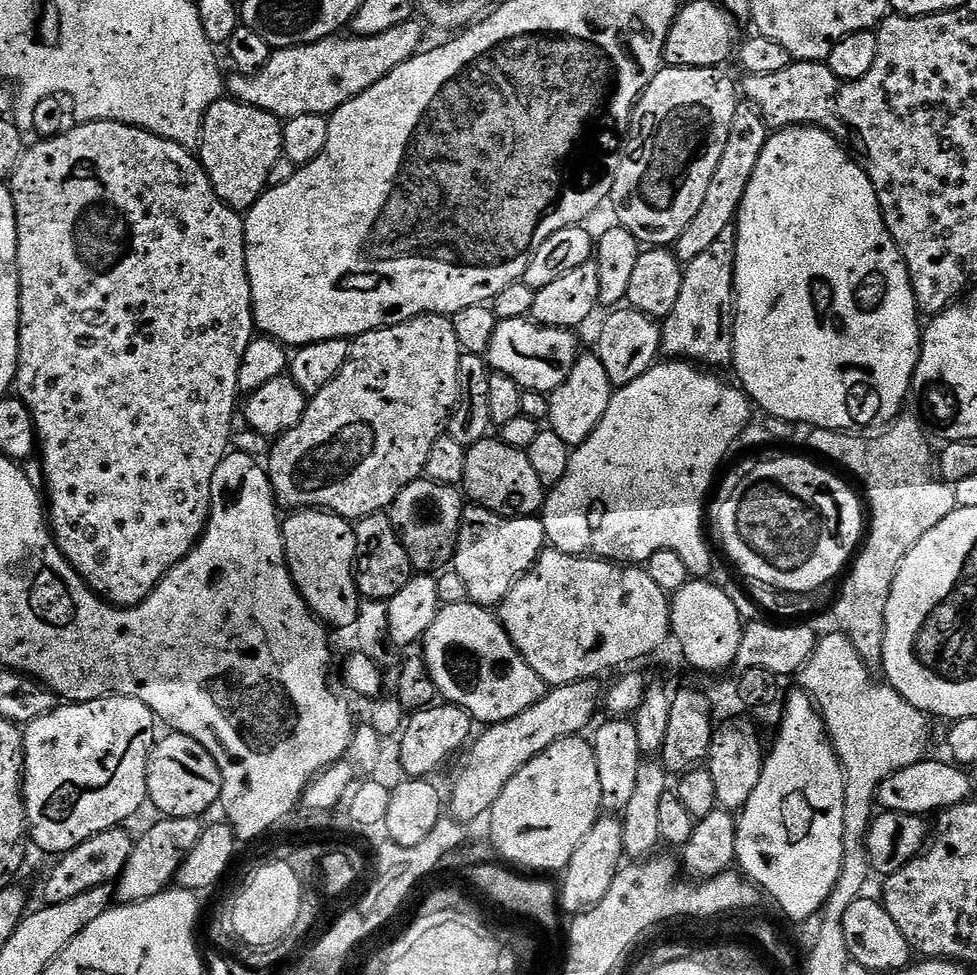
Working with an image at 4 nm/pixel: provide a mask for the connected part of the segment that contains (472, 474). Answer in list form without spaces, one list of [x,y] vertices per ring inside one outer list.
[[[485,438],[468,448],[462,488],[475,507],[485,508],[499,516],[536,516],[543,509],[546,499],[546,489],[542,482],[538,482],[534,466],[530,466],[527,451],[506,446],[499,438]]]

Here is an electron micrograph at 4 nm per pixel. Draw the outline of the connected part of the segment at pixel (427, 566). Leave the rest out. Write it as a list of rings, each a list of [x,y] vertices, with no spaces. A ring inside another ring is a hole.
[[[427,478],[410,482],[394,498],[392,507],[387,509],[388,517],[417,573],[436,574],[453,563],[465,507],[459,487]]]

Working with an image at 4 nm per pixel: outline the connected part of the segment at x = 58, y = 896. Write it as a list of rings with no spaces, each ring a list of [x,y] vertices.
[[[127,827],[111,828],[78,846],[74,850],[63,853],[60,860],[52,868],[48,881],[44,884],[44,904],[70,902],[70,898],[78,898],[78,894],[86,894],[94,890],[94,886],[112,884],[120,879],[122,870],[132,853],[134,836],[128,833]]]

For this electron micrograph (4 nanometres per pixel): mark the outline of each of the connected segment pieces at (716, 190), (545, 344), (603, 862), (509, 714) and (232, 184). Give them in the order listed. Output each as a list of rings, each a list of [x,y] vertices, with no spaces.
[[[747,102],[737,103],[734,110],[734,122],[730,122],[730,135],[726,138],[726,146],[722,150],[722,159],[718,161],[718,170],[714,170],[714,178],[710,178],[710,190],[706,190],[706,202],[698,209],[698,214],[686,230],[676,240],[674,251],[681,265],[688,265],[698,258],[722,234],[722,230],[733,227],[740,215],[742,198],[746,194],[746,186],[750,186],[750,178],[754,178],[754,166],[758,166],[758,158],[762,158],[762,150],[770,135],[767,122],[759,112]]]
[[[510,318],[497,323],[494,338],[486,353],[486,363],[492,372],[506,374],[514,378],[518,386],[526,392],[543,392],[550,394],[574,370],[574,362],[582,355],[582,348],[576,341],[577,333],[567,328],[547,328],[532,323],[528,318]]]
[[[601,818],[596,821],[584,843],[576,847],[574,858],[570,858],[568,867],[562,873],[564,881],[558,884],[558,903],[565,913],[585,912],[606,898],[606,890],[610,890],[610,882],[614,882],[625,859],[623,830],[624,825],[619,819]]]
[[[445,604],[441,607],[438,618],[434,618],[434,626],[425,634],[422,641],[422,655],[428,662],[428,670],[436,680],[437,693],[447,703],[456,704],[469,712],[473,721],[487,726],[506,722],[522,710],[530,710],[534,702],[538,702],[546,691],[546,685],[534,670],[518,654],[514,642],[506,634],[506,630],[500,624],[500,617],[495,611],[486,609],[480,604]]]
[[[231,98],[216,100],[214,106],[206,110],[204,128],[200,131],[198,159],[206,170],[218,198],[222,198],[226,206],[235,208],[237,212],[247,213],[248,209],[258,202],[258,198],[264,195],[269,187],[270,170],[274,170],[276,163],[281,160],[283,150],[284,126],[279,116]]]

